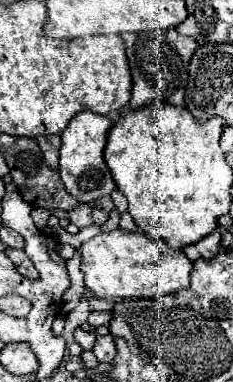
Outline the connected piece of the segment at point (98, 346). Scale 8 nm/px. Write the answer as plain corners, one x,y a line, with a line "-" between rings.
96,336
93,348
94,355
98,358
98,362
112,362
116,356
116,346
112,336

